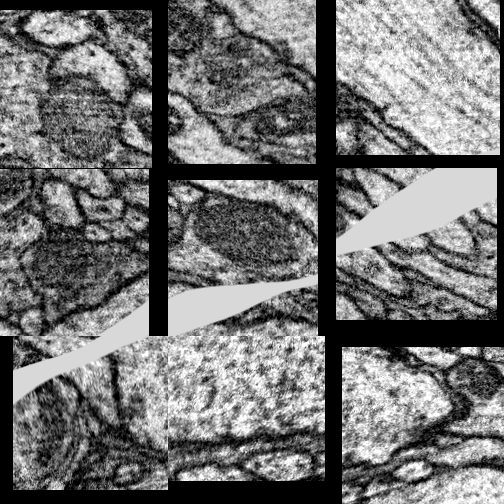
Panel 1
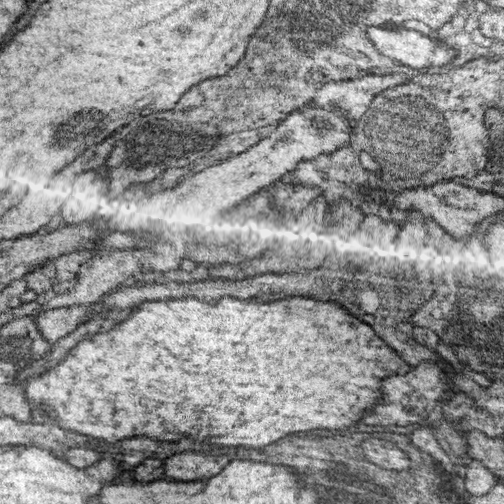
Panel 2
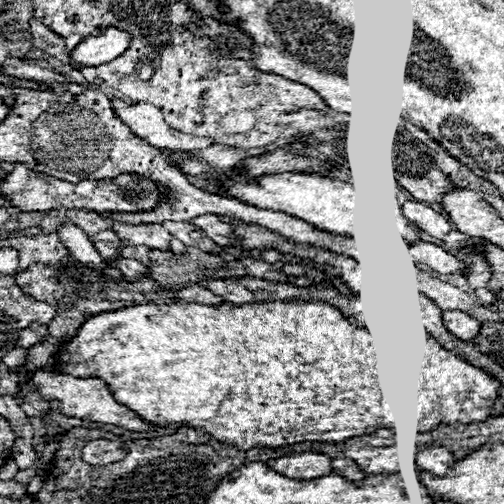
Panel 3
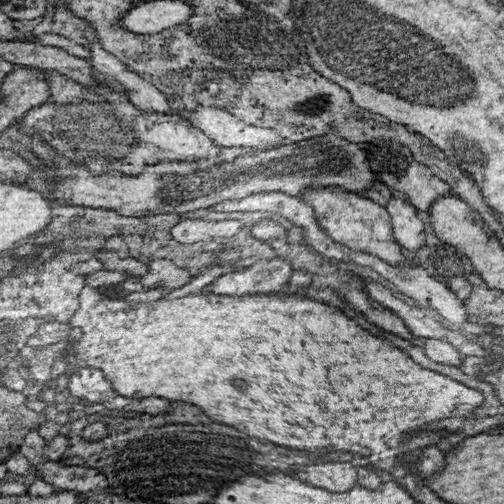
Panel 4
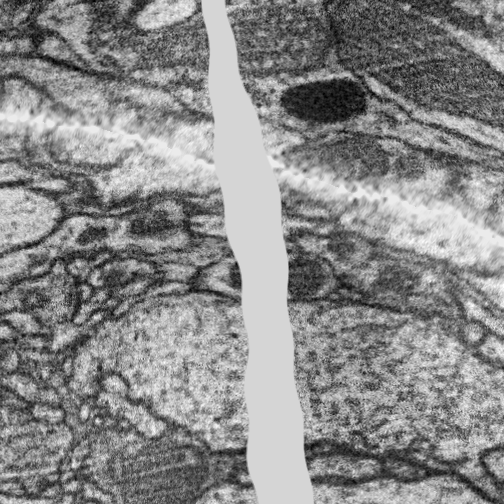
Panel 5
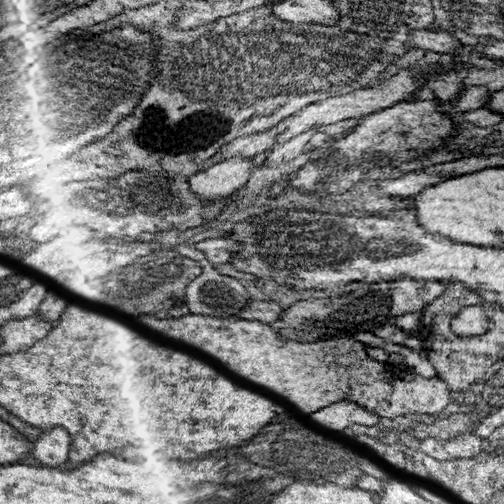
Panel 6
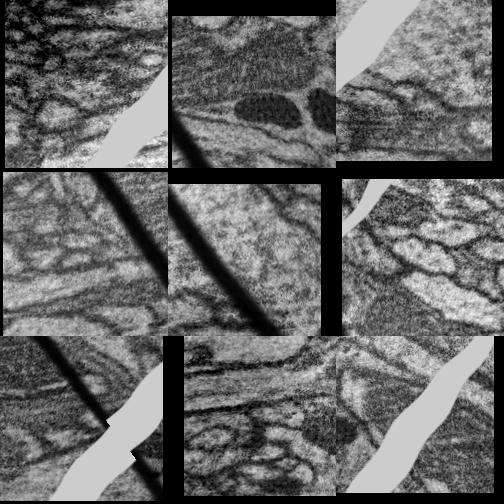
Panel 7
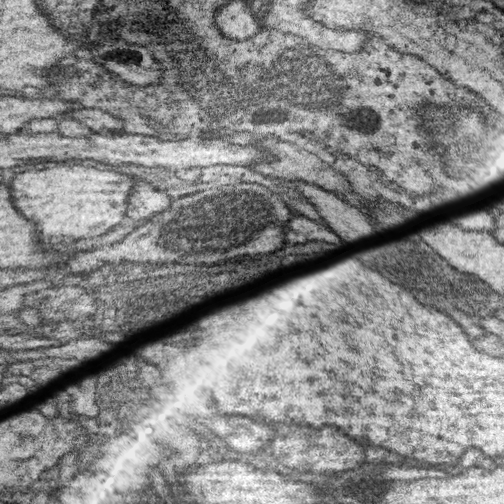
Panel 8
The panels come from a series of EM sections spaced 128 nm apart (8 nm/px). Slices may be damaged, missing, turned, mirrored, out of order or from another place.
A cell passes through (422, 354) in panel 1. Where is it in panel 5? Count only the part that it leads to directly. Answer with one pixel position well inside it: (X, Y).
(502, 351)

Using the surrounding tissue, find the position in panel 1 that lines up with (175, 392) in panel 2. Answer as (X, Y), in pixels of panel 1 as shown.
(317, 382)

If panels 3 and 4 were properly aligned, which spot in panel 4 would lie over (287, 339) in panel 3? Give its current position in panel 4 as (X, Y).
(288, 332)

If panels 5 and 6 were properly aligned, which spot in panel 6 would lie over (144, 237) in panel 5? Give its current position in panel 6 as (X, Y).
(321, 265)

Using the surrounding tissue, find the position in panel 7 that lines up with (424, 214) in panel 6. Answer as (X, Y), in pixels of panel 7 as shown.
(288, 350)

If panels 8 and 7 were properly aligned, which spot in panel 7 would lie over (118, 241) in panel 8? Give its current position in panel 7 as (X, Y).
(315, 363)

